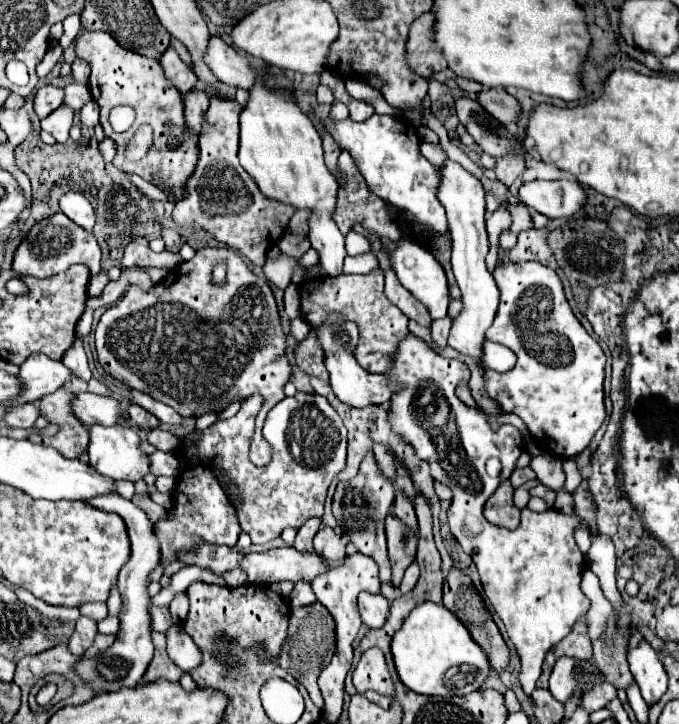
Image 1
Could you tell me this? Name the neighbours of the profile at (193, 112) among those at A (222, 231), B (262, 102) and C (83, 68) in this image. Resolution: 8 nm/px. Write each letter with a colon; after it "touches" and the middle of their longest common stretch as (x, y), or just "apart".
A: touches (204, 117)
B: apart
C: apart

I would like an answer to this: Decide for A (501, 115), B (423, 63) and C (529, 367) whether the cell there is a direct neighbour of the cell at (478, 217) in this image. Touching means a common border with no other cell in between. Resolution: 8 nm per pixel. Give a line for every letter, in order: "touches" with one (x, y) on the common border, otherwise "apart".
A: apart
B: apart
C: touches (497, 306)

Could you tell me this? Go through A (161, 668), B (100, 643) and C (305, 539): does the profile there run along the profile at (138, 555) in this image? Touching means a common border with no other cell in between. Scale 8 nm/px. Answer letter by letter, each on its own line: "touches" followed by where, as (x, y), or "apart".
A: touches (152, 657)
B: touches (101, 651)
C: apart

